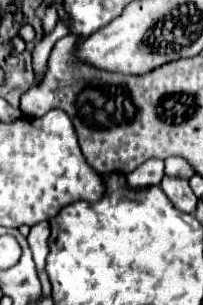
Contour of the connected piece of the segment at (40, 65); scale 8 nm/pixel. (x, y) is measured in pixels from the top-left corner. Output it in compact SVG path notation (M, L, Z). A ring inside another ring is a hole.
M57 22L55 30L53 30L51 34L47 34L47 38L43 38L43 40L35 46L35 50L33 50L33 70L36 75L44 76L47 69L49 52L51 52L51 48L53 48L53 44L55 44L59 38L63 38L65 34L69 34L69 30L65 28L65 22Z

